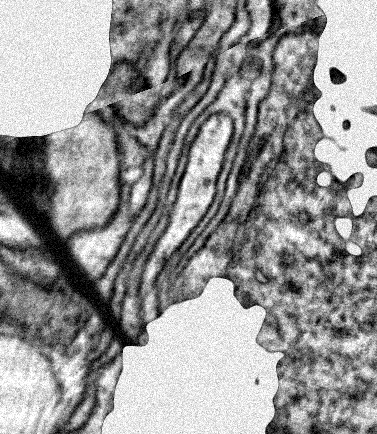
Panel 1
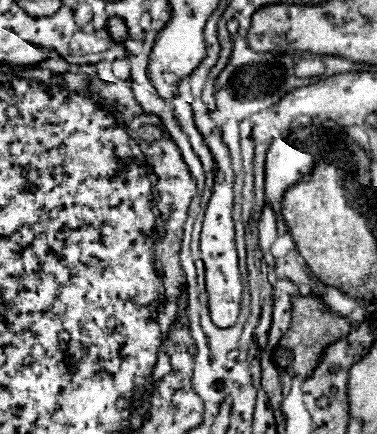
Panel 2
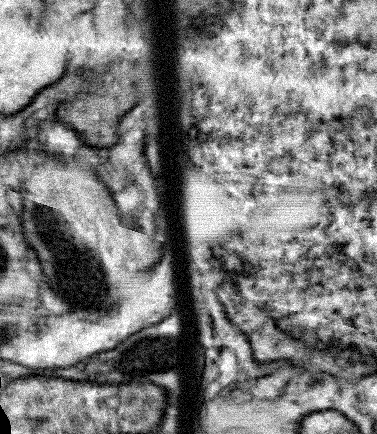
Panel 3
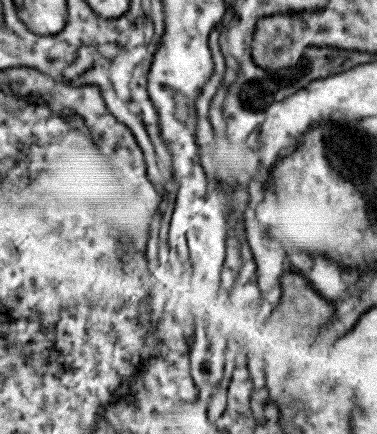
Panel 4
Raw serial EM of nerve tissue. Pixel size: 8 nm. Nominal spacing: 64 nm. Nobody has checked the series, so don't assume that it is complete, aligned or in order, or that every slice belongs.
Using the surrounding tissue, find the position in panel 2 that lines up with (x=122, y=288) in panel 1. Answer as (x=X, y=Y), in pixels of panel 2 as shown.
(x=244, y=143)

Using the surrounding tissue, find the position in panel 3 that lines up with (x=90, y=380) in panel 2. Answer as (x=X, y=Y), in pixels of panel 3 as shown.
(x=252, y=53)

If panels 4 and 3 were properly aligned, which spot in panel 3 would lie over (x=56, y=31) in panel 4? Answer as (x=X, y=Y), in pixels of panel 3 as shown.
(x=311, y=413)

